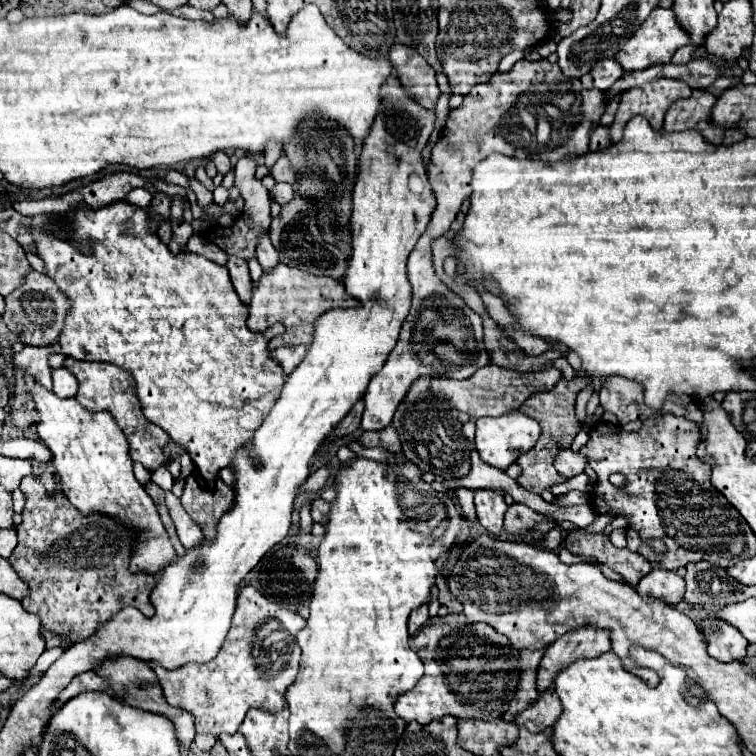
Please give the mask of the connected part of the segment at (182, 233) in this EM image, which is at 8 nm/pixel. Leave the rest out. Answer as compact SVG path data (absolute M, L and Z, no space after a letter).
M175 221L172 222L172 237L168 244L169 250L173 254L178 254L180 251L180 246L186 244L189 236L194 234L194 230L191 224L188 224L184 221Z

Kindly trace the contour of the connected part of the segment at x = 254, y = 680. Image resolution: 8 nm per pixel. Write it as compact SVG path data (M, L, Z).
M244 586L236 600L236 612L232 618L232 626L214 660L210 660L206 664L186 664L176 670L166 670L154 662L150 662L150 666L158 676L166 702L188 710L196 718L198 734L212 734L212 736L218 736L220 732L234 734L234 732L238 732L248 708L256 706L256 708L266 708L270 712L278 712L284 708L284 704L286 704L284 692L294 682L296 672L298 672L298 662L300 662L300 648L294 640L294 634L302 626L304 626L304 618L300 618L296 612L290 612L290 610L270 602L254 586Z

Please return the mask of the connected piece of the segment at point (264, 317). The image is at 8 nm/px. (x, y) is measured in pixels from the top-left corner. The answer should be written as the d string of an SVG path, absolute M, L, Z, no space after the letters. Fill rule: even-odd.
M276 264L272 270L264 272L260 276L258 282L254 282L252 286L252 300L248 304L250 316L248 316L248 328L254 332L264 332L268 326L282 322L284 326L290 326L290 322L294 322L294 330L290 330L290 334L298 334L298 338L294 338L294 342L298 342L300 346L292 346L292 348L278 348L274 352L270 352L270 356L282 366L284 374L290 374L304 358L306 354L306 346L312 342L312 326L314 320L330 310L330 308L348 308L348 306L358 306L358 300L354 300L342 286L342 282L328 278L328 276L314 276L308 274L304 270L286 266L286 264Z

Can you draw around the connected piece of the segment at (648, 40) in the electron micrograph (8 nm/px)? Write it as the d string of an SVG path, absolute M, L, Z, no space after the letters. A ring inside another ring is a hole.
M654 8L648 16L648 20L634 32L634 38L630 38L626 42L626 46L614 56L620 66L628 72L634 70L646 70L652 64L666 64L672 60L674 52L682 46L686 46L690 42L690 34L686 34L686 30L682 30L682 26L678 26L678 20L674 18L674 10L672 8Z

